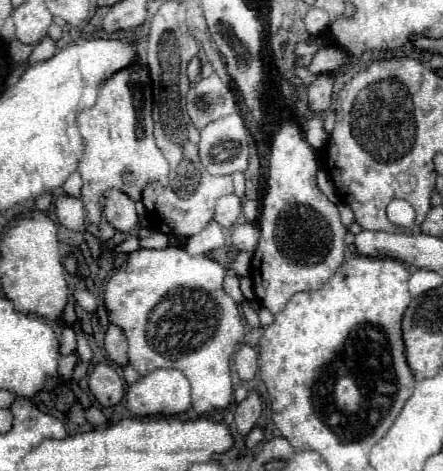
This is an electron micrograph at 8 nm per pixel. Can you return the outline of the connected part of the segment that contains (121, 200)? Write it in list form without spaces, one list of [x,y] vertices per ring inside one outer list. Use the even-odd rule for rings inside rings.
[[[120,190],[106,192],[104,216],[118,232],[124,232],[124,234],[130,234],[138,226],[134,200],[126,198],[126,194],[122,194]]]

